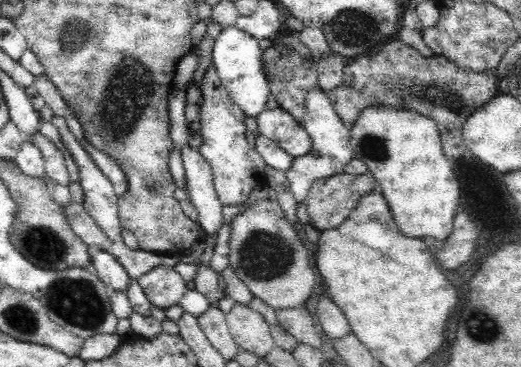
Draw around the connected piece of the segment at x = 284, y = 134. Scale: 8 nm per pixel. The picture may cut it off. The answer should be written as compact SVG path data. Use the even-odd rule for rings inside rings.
M281 107L262 110L257 116L259 134L277 143L293 158L311 150L312 140L302 123Z

